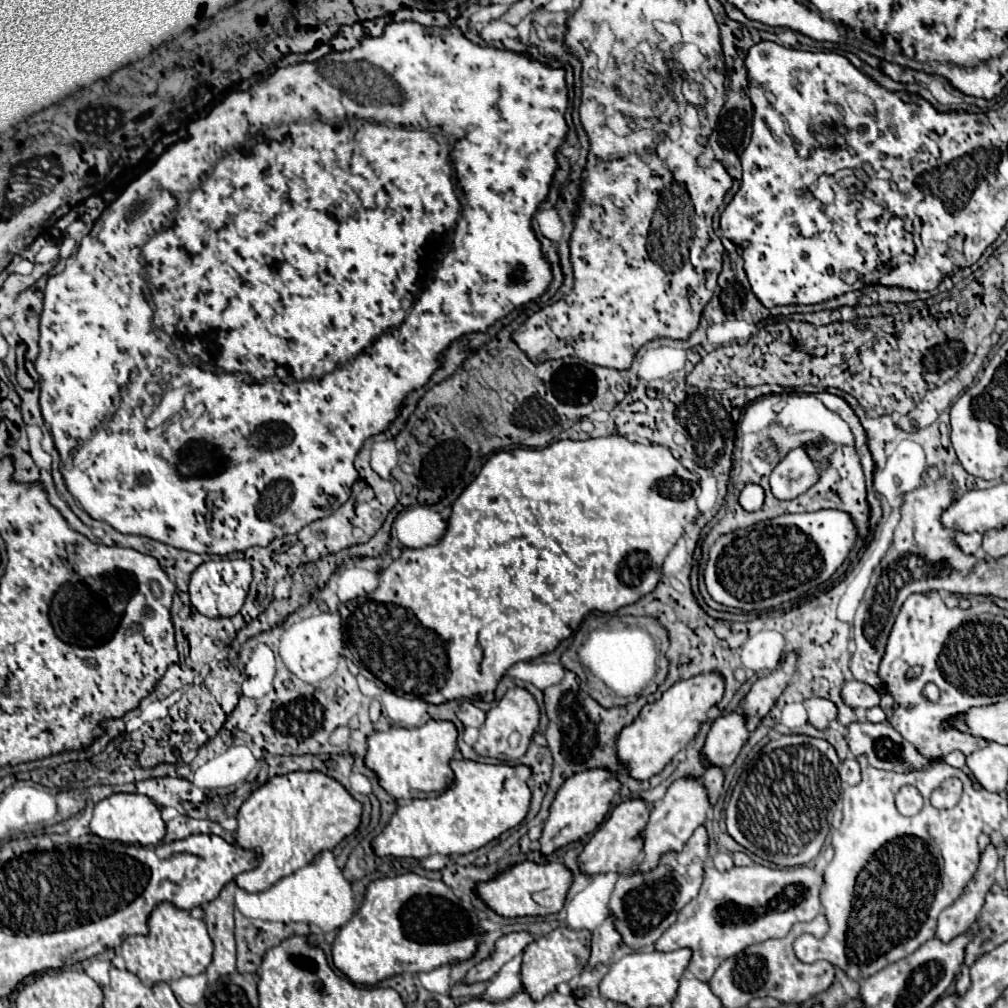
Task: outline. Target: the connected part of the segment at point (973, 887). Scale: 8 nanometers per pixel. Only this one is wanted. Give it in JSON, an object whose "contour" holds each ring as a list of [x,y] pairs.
{"contour":[[[989,844],[981,854],[981,864],[975,878],[965,888],[965,894],[939,916],[937,938],[941,942],[951,942],[955,936],[965,934],[975,926],[977,916],[985,904],[985,896],[995,882],[995,870],[999,864],[999,848]]]}

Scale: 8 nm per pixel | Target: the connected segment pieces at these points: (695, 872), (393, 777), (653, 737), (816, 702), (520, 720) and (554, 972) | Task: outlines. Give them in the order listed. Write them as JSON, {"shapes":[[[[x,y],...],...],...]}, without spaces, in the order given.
{"shapes":[[[[699,826],[695,834],[689,838],[681,852],[665,852],[657,864],[657,868],[641,872],[623,872],[619,874],[611,900],[609,900],[609,916],[615,920],[615,928],[623,938],[625,950],[641,950],[647,944],[655,944],[661,934],[677,920],[677,912],[691,902],[703,884],[703,868],[709,856],[709,836],[705,826]]],[[[429,720],[419,728],[391,728],[389,732],[375,732],[369,736],[365,766],[379,778],[381,788],[393,798],[417,798],[419,794],[443,792],[453,782],[449,760],[457,750],[457,730],[453,722]]],[[[717,672],[699,674],[689,680],[681,680],[673,684],[667,692],[663,692],[661,700],[645,704],[641,714],[633,724],[625,726],[617,738],[617,760],[623,764],[631,778],[647,780],[659,774],[677,752],[681,752],[689,740],[697,734],[699,724],[705,720],[707,710],[717,704],[723,696],[723,678]]],[[[809,698],[803,702],[807,712],[809,712],[809,722],[817,728],[817,730],[825,730],[829,720],[837,716],[837,706],[831,700],[825,698]]],[[[513,686],[505,692],[499,704],[487,712],[487,720],[479,728],[479,740],[475,742],[473,750],[483,758],[497,758],[501,762],[513,762],[525,754],[537,724],[539,724],[539,708],[537,708],[535,698],[525,688]]],[[[559,926],[551,930],[549,934],[541,936],[539,940],[531,942],[525,948],[523,954],[523,966],[521,966],[521,978],[523,988],[529,992],[533,1000],[545,998],[545,994],[553,992],[561,982],[571,982],[589,962],[591,954],[591,932],[589,930],[573,930],[567,926]]]]}

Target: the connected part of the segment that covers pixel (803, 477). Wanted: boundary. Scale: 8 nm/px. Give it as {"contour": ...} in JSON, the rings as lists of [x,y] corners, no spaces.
{"contour":[[[805,448],[791,450],[773,470],[771,478],[771,492],[779,500],[793,500],[803,494],[813,482],[817,482],[817,470],[809,460]]]}

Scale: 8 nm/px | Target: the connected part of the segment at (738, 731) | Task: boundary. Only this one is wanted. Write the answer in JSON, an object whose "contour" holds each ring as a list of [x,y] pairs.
{"contour":[[[729,712],[717,718],[707,734],[707,742],[703,746],[703,754],[707,764],[715,766],[731,766],[741,752],[743,744],[749,738],[747,718],[743,712]]]}

